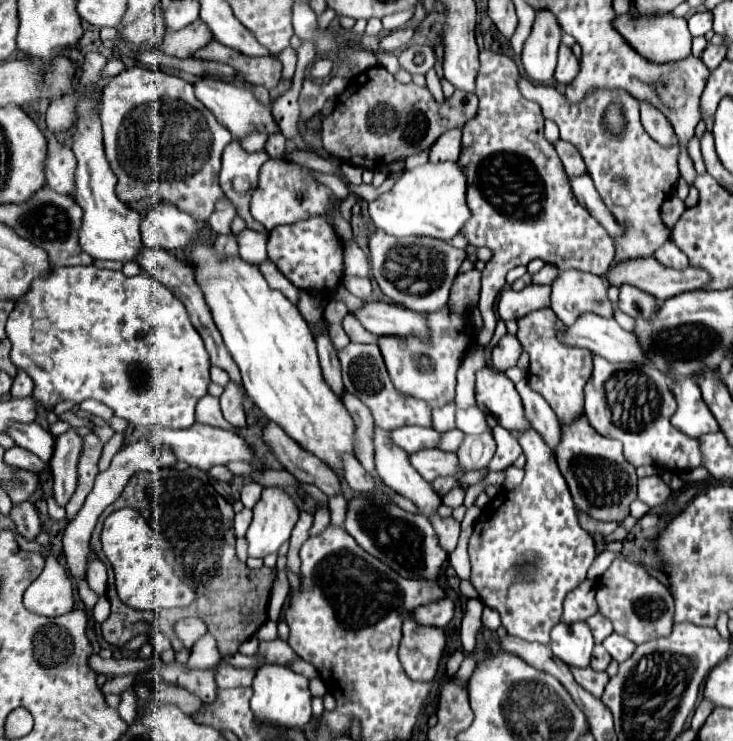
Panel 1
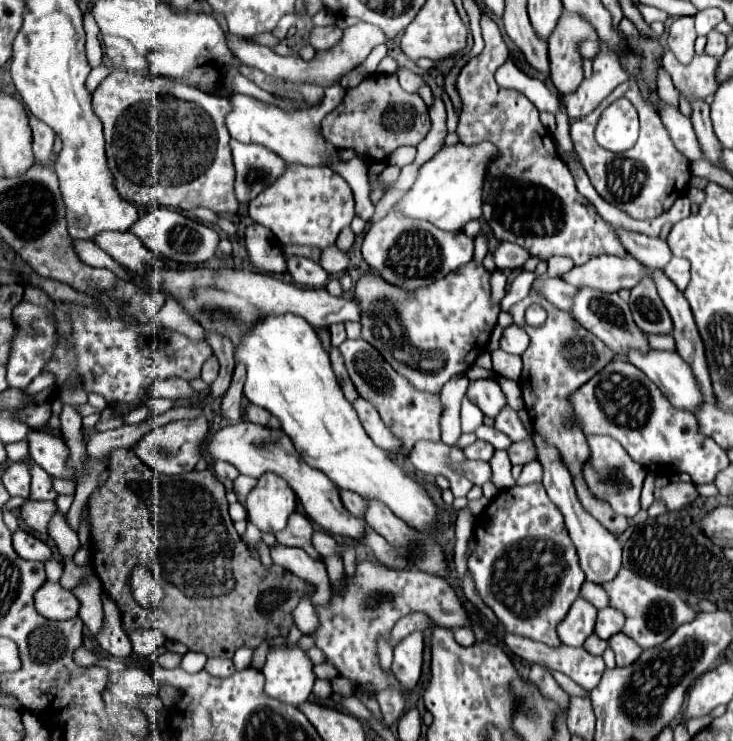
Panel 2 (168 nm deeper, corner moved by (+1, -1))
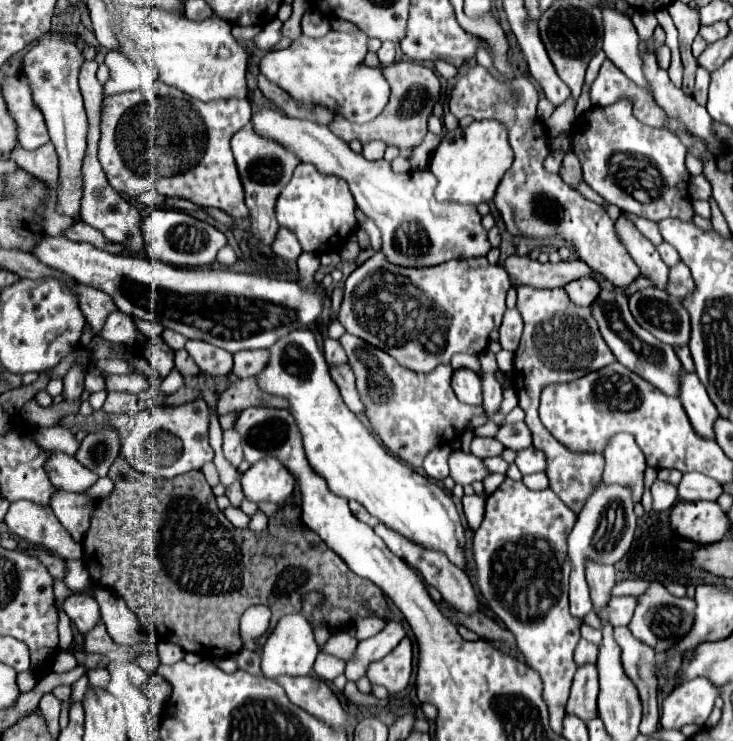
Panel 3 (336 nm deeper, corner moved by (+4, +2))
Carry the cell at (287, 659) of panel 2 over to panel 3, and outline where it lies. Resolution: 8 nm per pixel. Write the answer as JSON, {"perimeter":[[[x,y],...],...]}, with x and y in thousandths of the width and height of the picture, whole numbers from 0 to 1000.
{"perimeter":[[[408,829],[386,831],[359,872],[356,904],[364,915],[372,915],[372,918],[381,912],[422,912],[432,883],[435,883],[435,872],[427,861],[422,839]]]}

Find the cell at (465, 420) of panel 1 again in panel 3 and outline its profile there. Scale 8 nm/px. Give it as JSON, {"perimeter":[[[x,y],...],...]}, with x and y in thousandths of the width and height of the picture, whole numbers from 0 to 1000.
{"perimeter":[[[714,570],[705,572],[683,572],[681,583],[675,586],[675,594],[681,594],[689,605],[697,607],[711,607],[711,605],[722,605],[724,602],[724,588],[722,588],[722,578]]]}

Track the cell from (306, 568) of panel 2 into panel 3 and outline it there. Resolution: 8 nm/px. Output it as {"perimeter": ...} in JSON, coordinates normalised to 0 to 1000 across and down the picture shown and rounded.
{"perimeter":[[[353,688],[348,696],[342,696],[342,704],[340,704],[340,715],[348,718],[348,721],[362,721],[364,718],[366,699]]]}

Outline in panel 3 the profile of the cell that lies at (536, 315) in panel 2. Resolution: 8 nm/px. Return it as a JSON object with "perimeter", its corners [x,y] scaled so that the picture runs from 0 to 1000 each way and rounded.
{"perimeter":[[[692,418],[689,429],[686,429],[686,437],[681,443],[681,464],[686,467],[686,472],[703,475],[705,467],[708,467],[711,451],[714,451],[714,432],[711,432],[708,421]]]}

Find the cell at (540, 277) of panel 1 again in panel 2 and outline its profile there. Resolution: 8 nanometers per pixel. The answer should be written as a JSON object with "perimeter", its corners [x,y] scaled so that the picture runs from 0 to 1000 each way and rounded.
{"perimeter":[[[753,347],[753,350],[748,350],[748,371],[750,371],[750,374],[769,371],[769,368],[778,366],[780,360],[783,360],[780,350],[772,350],[772,347]]]}

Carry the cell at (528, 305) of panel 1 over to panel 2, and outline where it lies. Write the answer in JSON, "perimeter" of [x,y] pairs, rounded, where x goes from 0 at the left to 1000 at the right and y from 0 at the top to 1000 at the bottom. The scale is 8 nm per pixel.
{"perimeter":[[[737,371],[731,374],[729,390],[737,393],[737,398],[742,398],[756,414],[767,417],[767,420],[780,420],[780,404],[786,398],[786,387],[764,379],[761,374],[748,374],[748,371]]]}

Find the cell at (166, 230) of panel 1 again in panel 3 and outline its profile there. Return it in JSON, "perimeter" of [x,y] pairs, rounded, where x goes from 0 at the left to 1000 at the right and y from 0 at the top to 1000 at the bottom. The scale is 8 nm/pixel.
{"perimeter":[[[209,281],[206,289],[192,300],[192,313],[198,324],[198,343],[206,351],[241,356],[241,362],[285,362],[293,354],[296,337],[310,329],[307,316],[302,316],[296,308],[233,281]]]}

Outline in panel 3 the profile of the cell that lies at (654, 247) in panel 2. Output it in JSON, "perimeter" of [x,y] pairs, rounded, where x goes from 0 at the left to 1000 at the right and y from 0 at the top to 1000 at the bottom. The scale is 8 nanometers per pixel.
{"perimeter":[[[910,327],[899,329],[899,332],[896,332],[896,337],[899,337],[899,343],[902,343],[902,348],[907,351],[907,356],[910,356],[910,359],[918,359],[918,356],[926,351],[924,340],[921,340]]]}

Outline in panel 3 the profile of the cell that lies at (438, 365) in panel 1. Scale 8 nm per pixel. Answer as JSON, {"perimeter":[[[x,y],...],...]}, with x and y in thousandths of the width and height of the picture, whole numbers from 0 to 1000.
{"perimeter":[[[514,340],[471,378],[471,402],[462,435],[476,451],[520,470],[547,494],[583,505],[599,491],[615,491],[615,483],[626,475],[651,480],[664,470],[667,448],[683,440],[694,389],[697,381],[692,364],[683,356],[667,356],[662,345],[613,351],[591,362],[542,362],[539,356],[531,356],[520,340]]]}

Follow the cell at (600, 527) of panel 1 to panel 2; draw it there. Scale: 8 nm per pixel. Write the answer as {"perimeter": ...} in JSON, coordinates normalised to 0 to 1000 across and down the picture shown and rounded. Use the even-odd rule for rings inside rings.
{"perimeter":[[[723,393],[723,398],[712,404],[709,409],[704,409],[696,417],[696,422],[701,428],[701,436],[715,441],[718,449],[723,452],[723,468],[712,479],[715,495],[712,495],[707,520],[712,525],[718,555],[726,565],[726,576],[731,576],[731,582],[737,582],[737,587],[742,587],[742,592],[748,592],[748,598],[753,598],[761,606],[767,625],[775,630],[780,641],[780,652],[783,652],[783,660],[794,684],[810,700],[816,700],[829,717],[840,717],[840,719],[854,717],[857,700],[851,695],[840,695],[835,684],[829,684],[829,679],[819,679],[819,673],[808,673],[808,665],[802,663],[802,655],[797,652],[797,644],[791,641],[791,636],[797,633],[797,625],[802,625],[802,598],[791,579],[775,574],[775,563],[780,563],[775,533],[783,530],[789,522],[794,522],[802,511],[808,511],[819,498],[824,498],[838,484],[838,476],[829,468],[824,471],[824,463],[819,463],[813,452],[791,441],[786,430],[780,430],[778,422],[753,414],[745,404],[737,404],[731,393]],[[726,409],[739,412],[748,422],[745,433],[737,441],[723,441],[715,433],[715,417],[720,417],[720,412]]]}

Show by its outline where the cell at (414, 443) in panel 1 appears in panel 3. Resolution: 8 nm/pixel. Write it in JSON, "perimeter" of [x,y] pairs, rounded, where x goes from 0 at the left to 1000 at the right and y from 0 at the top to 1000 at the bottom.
{"perimeter":[[[618,607],[613,613],[613,642],[621,648],[621,653],[645,653],[648,648],[659,648],[667,637],[656,632],[656,621],[645,613],[634,613],[632,607]]]}

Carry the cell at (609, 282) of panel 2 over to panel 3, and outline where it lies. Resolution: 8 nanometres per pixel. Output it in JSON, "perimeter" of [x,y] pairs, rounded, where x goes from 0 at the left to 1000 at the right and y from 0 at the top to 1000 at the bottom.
{"perimeter":[[[694,345],[686,359],[708,383],[730,389],[765,389],[787,375],[812,375],[812,364],[793,351],[738,356],[722,345]]]}

